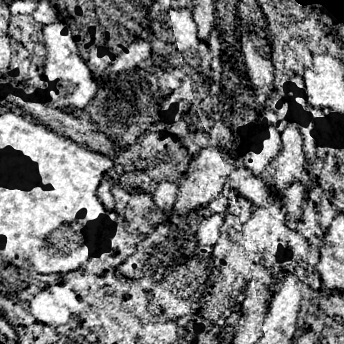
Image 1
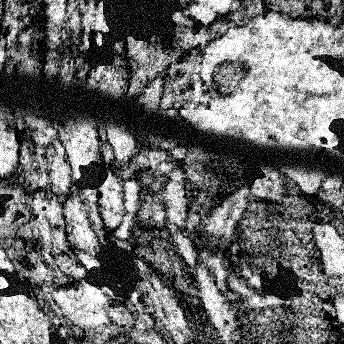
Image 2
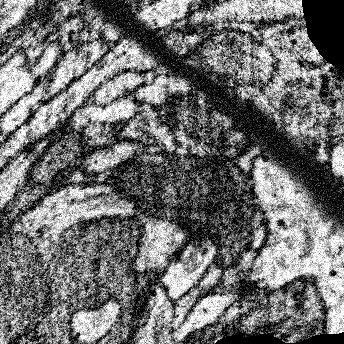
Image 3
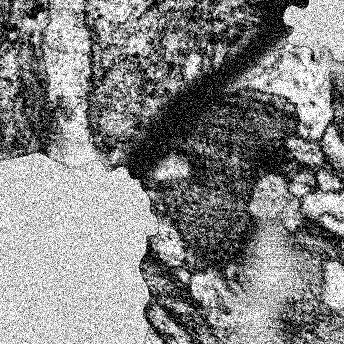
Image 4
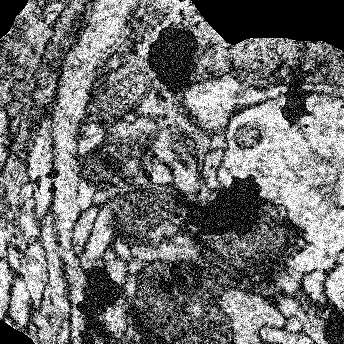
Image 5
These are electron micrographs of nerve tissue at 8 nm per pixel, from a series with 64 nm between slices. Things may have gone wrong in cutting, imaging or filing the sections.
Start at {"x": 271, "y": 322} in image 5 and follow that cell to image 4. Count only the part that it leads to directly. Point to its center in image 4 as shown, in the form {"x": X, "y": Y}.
{"x": 271, "y": 198}

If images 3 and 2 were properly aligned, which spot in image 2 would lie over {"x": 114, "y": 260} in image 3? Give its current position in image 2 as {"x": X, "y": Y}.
{"x": 281, "y": 231}

